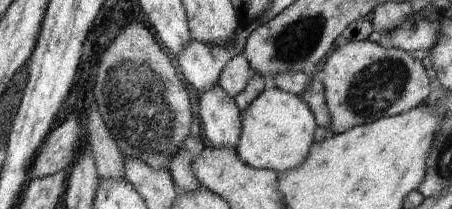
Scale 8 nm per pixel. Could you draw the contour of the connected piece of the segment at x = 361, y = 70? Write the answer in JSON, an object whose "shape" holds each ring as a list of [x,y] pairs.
{"shape":[[[369,39],[349,41],[337,47],[327,54],[319,75],[330,114],[331,132],[341,134],[383,117],[417,109],[430,95],[430,74],[421,61],[414,59],[407,51],[385,48]]]}

